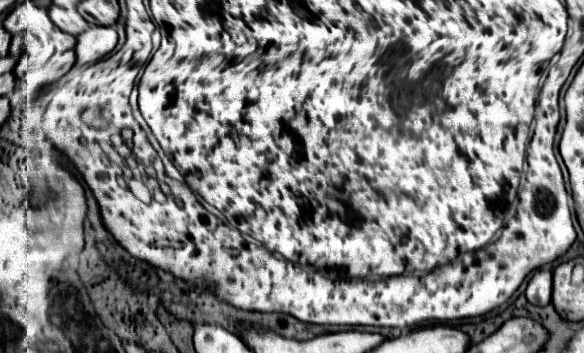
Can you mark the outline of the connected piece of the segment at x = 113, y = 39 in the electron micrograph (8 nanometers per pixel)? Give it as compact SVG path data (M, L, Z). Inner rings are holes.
M92 26L78 36L76 56L78 66L96 64L104 56L108 56L118 44L118 34L112 26Z

